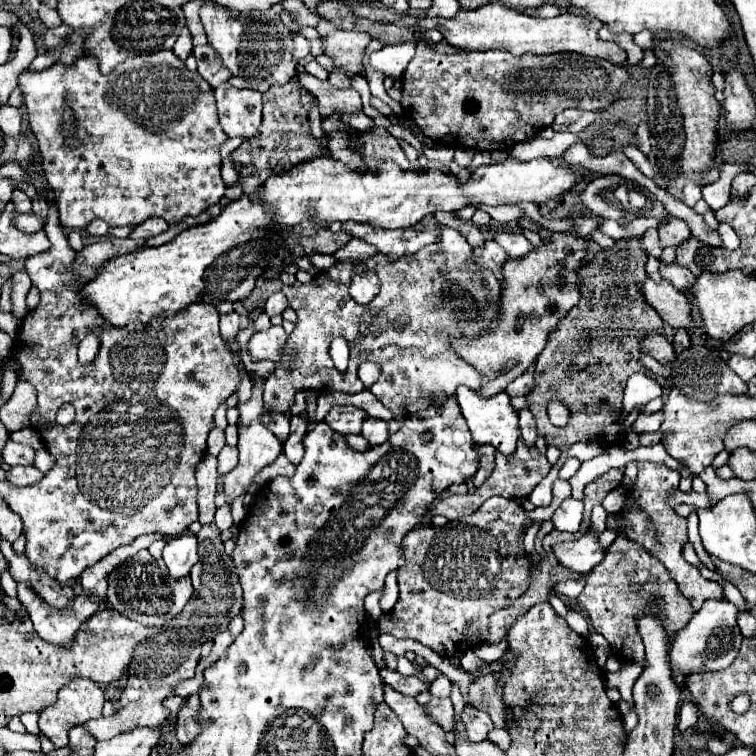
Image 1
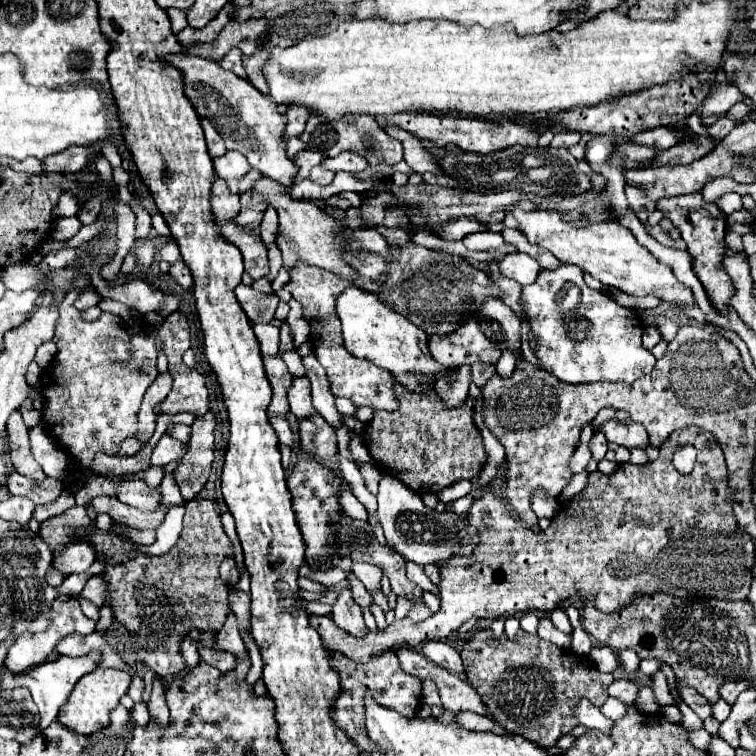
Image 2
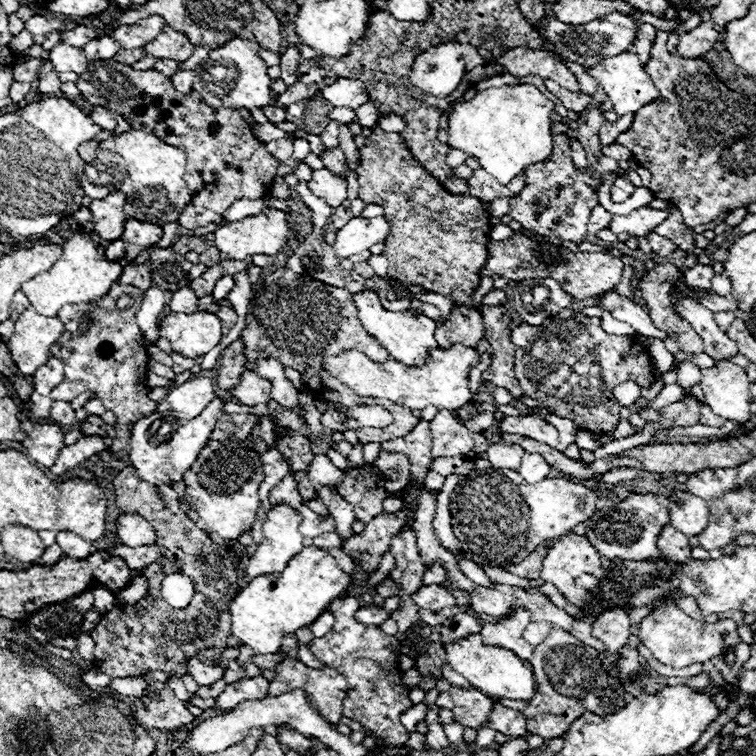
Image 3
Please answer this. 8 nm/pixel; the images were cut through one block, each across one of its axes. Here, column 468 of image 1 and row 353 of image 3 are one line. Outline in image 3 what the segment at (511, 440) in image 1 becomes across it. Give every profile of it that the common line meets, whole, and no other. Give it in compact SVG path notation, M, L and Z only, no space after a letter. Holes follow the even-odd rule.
M364 290L360 294L354 294L356 298L356 306L358 306L358 314L360 314L360 324L368 330L368 334L372 334L386 350L392 358L396 358L398 362L406 364L406 366L422 366L426 362L426 354L434 348L438 348L438 342L434 338L434 330L436 330L436 322L432 318L426 318L422 314L418 314L416 310L402 310L402 312L390 312L386 308L382 308L378 296L374 290Z

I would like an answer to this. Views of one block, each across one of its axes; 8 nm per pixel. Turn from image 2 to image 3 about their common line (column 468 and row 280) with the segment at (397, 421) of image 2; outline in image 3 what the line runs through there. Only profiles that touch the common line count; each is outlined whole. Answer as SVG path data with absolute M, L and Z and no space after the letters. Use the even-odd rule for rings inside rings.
M374 128L374 134L366 138L366 146L360 148L360 162L354 170L358 174L360 184L360 200L366 204L380 204L384 208L384 218L390 222L392 232L386 240L384 256L388 258L388 276L404 282L408 286L422 286L424 290L438 292L444 296L450 296L456 304L460 304L450 320L444 320L446 328L436 330L436 340L442 348L450 348L454 344L462 344L468 348L476 348L478 342L484 336L484 324L482 316L476 308L470 308L472 304L472 290L480 284L480 268L484 266L488 258L486 242L490 240L490 214L484 208L484 204L478 198L472 196L454 196L444 186L432 178L418 162L412 158L412 152L408 150L404 138L398 132L384 132L380 128Z

